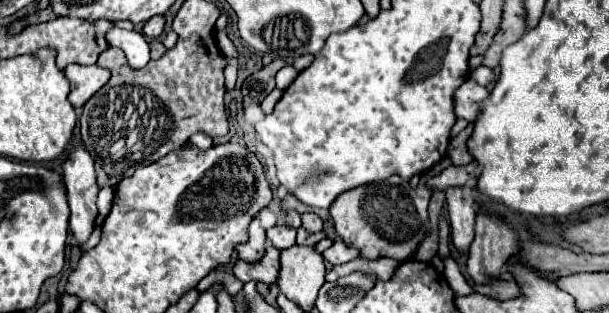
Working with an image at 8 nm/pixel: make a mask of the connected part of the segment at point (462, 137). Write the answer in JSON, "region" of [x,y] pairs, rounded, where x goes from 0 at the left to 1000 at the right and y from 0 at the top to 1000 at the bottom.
{"region":[[[768,399],[762,419],[755,419],[739,450],[739,463],[736,463],[736,502],[742,508],[742,527],[765,527],[765,521],[772,521],[778,508],[775,489],[768,482],[768,463],[765,463],[772,431],[775,431],[775,419],[778,419],[778,399]]]}

